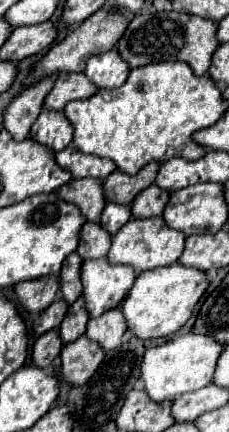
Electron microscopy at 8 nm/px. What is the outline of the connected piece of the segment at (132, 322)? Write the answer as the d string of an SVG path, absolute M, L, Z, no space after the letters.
M181 263L163 269L151 269L151 273L141 273L121 305L129 331L139 339L173 335L179 327L183 327L189 321L207 285L209 281L205 271L199 271L195 267L185 267Z

